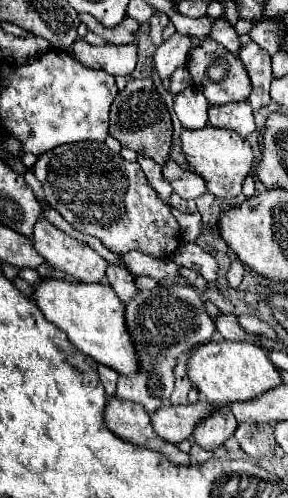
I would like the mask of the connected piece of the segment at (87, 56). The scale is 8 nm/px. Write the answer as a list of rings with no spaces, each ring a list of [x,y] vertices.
[[[81,39],[75,41],[75,45],[71,45],[67,49],[69,55],[73,55],[79,63],[91,67],[91,69],[103,69],[111,75],[131,75],[131,71],[135,69],[137,63],[137,45],[129,43],[129,45],[85,45],[81,47]]]

